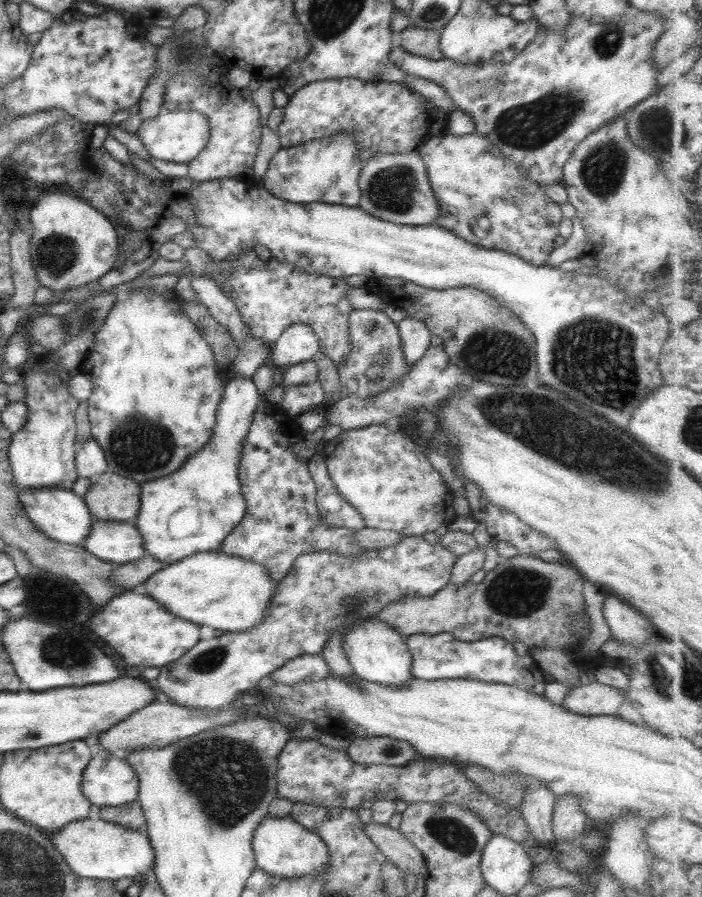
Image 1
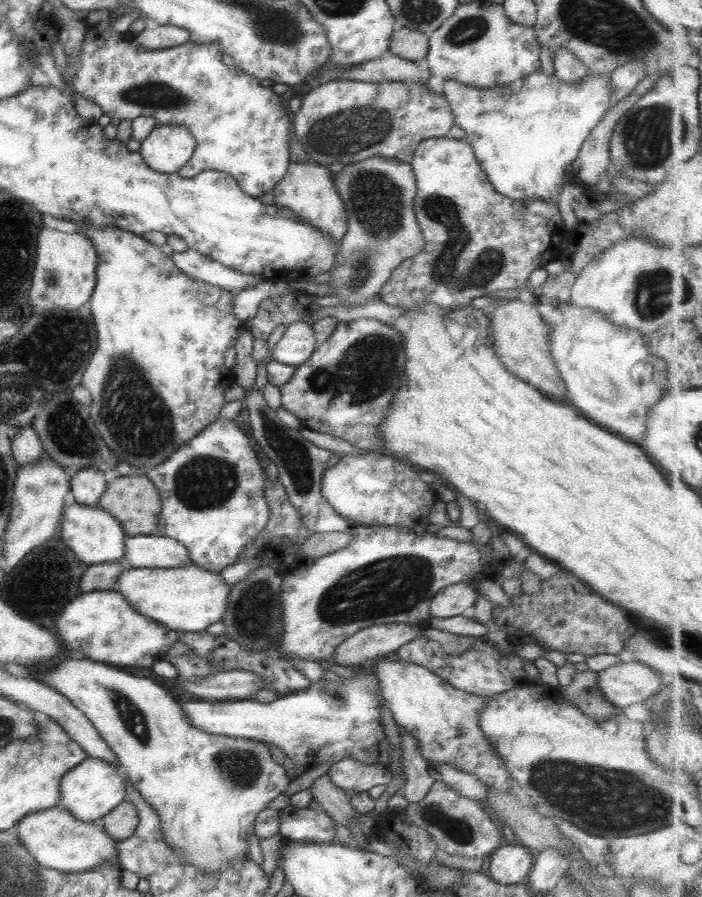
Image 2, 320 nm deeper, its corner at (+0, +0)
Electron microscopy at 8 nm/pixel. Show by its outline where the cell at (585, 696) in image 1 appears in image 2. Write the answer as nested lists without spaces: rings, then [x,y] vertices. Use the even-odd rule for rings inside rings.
[[[619,661],[613,666],[608,666],[605,670],[597,673],[597,686],[601,691],[602,697],[607,702],[616,706],[619,710],[633,704],[634,702],[642,702],[654,696],[658,691],[664,688],[664,683],[668,679],[657,674],[650,666],[646,664],[631,661],[623,663]]]

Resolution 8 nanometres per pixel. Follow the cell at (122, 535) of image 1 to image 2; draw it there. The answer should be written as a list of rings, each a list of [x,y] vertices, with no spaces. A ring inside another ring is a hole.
[[[130,535],[124,540],[124,557],[133,568],[177,568],[191,565],[187,549],[161,535]]]

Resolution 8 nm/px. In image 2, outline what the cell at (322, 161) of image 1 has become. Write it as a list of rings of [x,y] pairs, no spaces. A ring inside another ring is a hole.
[[[290,161],[281,180],[272,188],[272,204],[284,206],[309,226],[314,226],[332,242],[338,243],[346,231],[346,212],[343,201],[333,186],[333,174],[325,166],[313,162]]]

